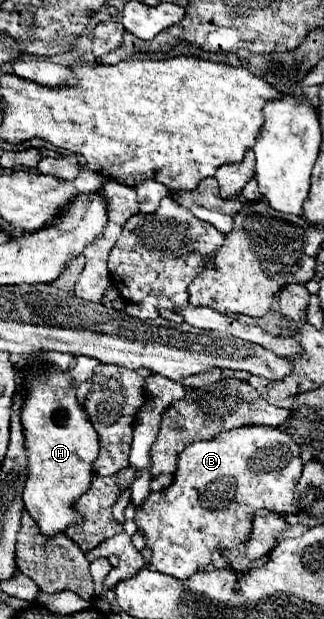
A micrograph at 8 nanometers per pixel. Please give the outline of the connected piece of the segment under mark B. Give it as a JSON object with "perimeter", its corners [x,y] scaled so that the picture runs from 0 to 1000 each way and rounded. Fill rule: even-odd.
{"perimeter":[[[744,688],[731,695],[682,698],[651,711],[590,714],[546,743],[534,782],[497,795],[466,795],[454,808],[417,824],[423,856],[448,866],[448,882],[466,889],[466,914],[540,934],[583,934],[651,908],[651,895],[676,885],[731,889],[775,859],[787,824],[824,821],[849,830],[910,830],[904,792],[929,769],[935,746],[923,721],[861,691],[830,688]]]}

